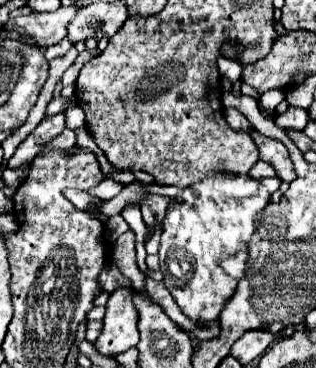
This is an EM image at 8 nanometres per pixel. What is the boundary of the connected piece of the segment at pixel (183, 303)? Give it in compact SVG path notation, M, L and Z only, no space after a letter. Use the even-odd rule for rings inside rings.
M209 171L205 179L179 191L167 207L161 233L161 273L181 311L197 321L213 321L245 275L247 243L255 231L257 213L271 201L271 193L251 175Z

